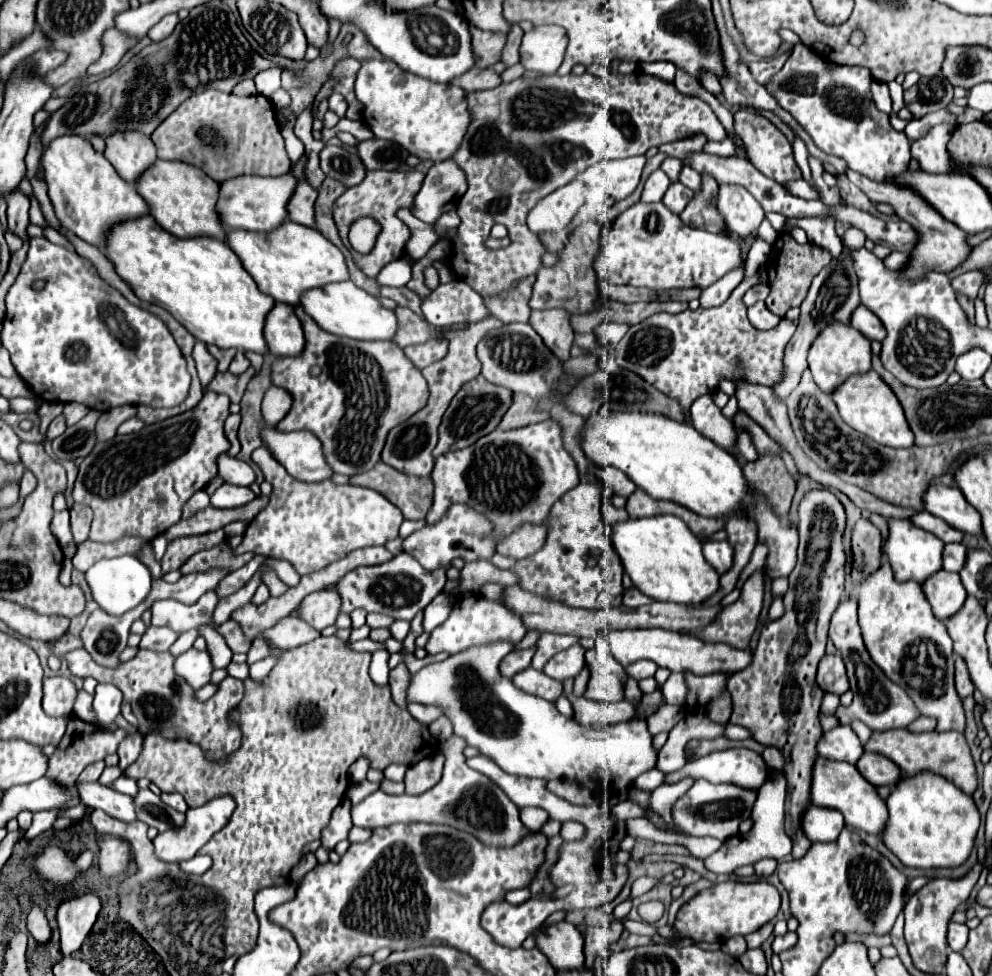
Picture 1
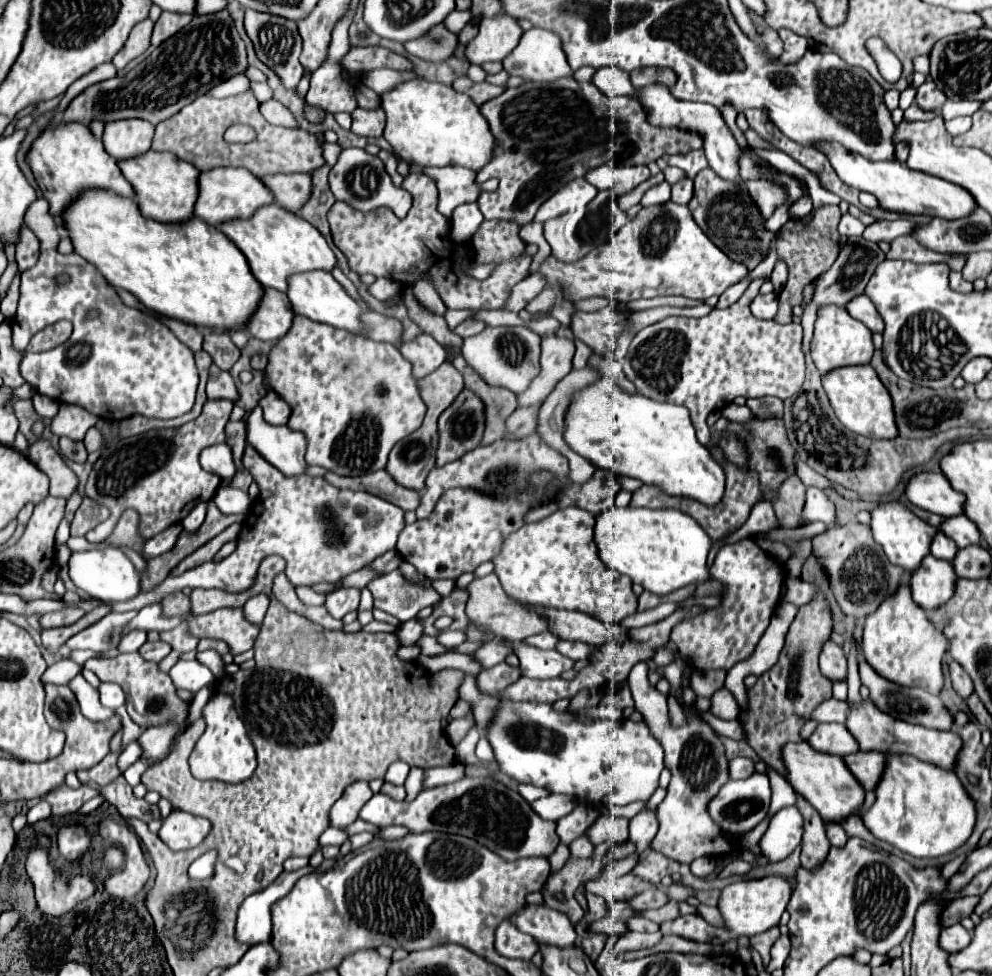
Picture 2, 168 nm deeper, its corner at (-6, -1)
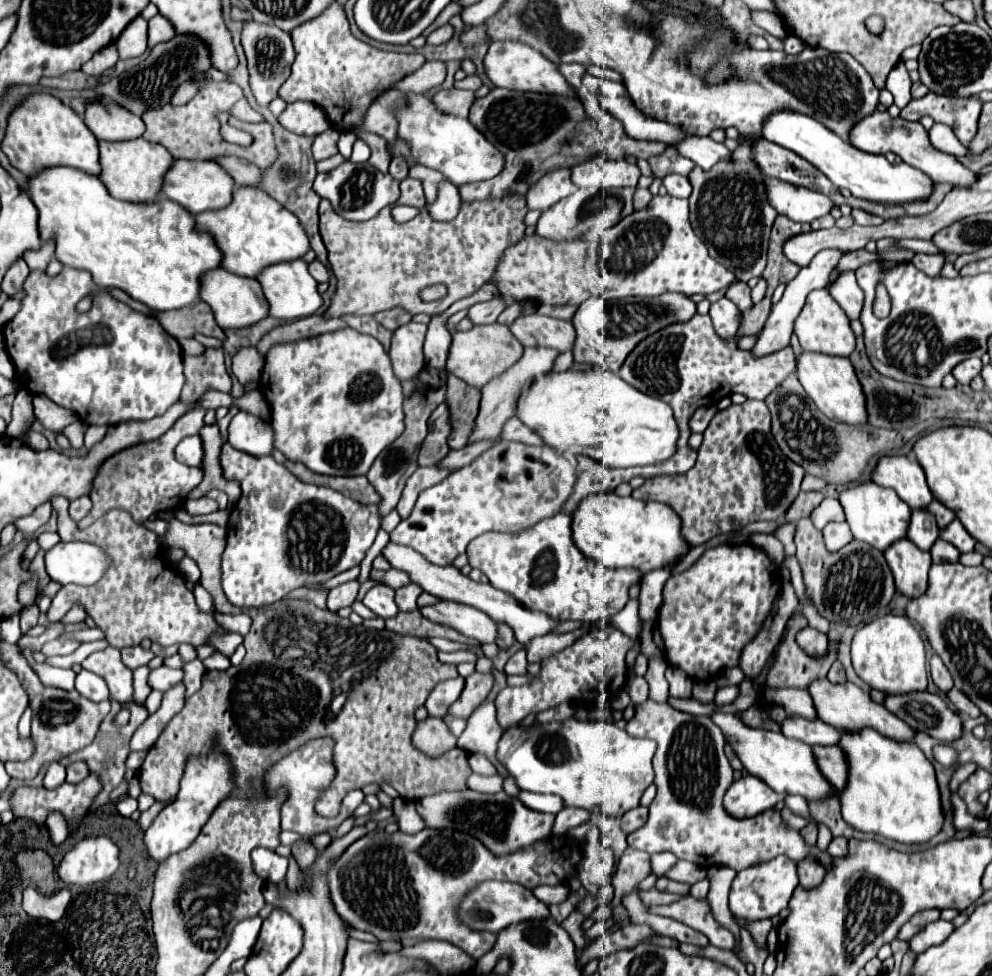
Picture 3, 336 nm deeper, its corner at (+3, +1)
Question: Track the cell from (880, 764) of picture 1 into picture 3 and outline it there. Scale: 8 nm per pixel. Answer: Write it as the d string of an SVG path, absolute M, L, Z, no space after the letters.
M817 745L813 747L813 755L817 755L817 767L821 767L821 773L833 783L833 787L841 789L847 783L847 759L839 747L825 747Z

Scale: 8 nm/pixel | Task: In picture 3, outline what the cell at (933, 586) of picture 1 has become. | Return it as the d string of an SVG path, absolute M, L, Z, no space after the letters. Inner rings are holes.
M899 539L883 555L893 571L899 593L907 597L917 597L925 591L927 573L931 567L931 555L927 551L921 551L909 539ZM905 547L909 549L905 551Z

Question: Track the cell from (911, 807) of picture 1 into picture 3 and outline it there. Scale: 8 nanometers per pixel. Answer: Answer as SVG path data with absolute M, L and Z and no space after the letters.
M863 727L861 731L841 731L841 743L837 743L837 747L841 747L847 755L845 759L849 759L849 783L841 789L839 795L841 815L845 823L849 823L857 831L879 833L899 843L925 843L941 831L943 811L935 769L915 743L895 741L883 737L871 727Z

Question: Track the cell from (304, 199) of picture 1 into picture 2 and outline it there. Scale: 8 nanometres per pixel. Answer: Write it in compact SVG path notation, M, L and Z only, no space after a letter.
M282 173L262 177L262 181L274 193L276 203L290 213L298 213L312 193L312 173Z

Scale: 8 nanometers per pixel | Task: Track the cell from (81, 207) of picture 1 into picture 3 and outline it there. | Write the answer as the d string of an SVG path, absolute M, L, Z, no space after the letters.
M29 93L11 111L11 115L7 117L7 129L1 141L1 149L7 155L9 163L23 171L27 177L55 165L75 167L91 175L99 175L101 171L97 159L97 137L83 123L83 117L79 117L69 105L63 105L49 93Z

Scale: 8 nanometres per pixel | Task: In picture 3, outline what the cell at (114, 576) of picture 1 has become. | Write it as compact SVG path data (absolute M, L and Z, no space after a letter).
M59 541L55 547L51 547L47 553L45 553L45 569L47 569L47 575L61 583L61 585L69 585L69 583L75 583L75 585L93 585L97 583L105 569L109 567L109 557L93 543L85 543L85 541L71 541L71 543L65 543L65 541Z

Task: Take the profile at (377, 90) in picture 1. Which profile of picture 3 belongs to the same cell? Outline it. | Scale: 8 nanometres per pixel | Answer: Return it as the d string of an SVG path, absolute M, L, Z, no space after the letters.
M407 95L407 107L397 111L399 139L411 143L417 163L437 169L447 181L461 187L475 181L493 179L505 167L505 157L467 121L453 115L441 115L427 95Z

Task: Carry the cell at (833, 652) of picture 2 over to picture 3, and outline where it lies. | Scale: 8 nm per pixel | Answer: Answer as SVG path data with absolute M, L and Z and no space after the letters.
M805 627L797 633L797 643L799 647L811 655L811 657L823 657L827 655L827 647L829 647L829 639L827 635L823 635L821 631L813 629L813 627Z

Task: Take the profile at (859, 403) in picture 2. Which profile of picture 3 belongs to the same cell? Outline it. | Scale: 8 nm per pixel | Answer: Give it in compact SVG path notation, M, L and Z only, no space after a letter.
M801 351L795 355L797 359L797 379L801 381L807 395L813 399L813 403L819 407L821 413L825 413L829 419L839 423L865 423L867 411L865 411L865 395L861 391L861 383L857 381L855 369L847 357L833 357L833 355L821 355L813 351Z

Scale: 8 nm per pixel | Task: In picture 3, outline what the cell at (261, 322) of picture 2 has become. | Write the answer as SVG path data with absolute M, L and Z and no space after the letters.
M225 269L217 271L205 271L201 277L201 301L209 303L215 315L215 321L221 329L235 329L235 327L249 327L263 317L267 317L267 301L263 297L261 285L255 279L245 279L239 275L233 275Z

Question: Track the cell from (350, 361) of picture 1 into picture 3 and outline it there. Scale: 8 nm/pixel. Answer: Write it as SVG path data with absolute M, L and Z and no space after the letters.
M343 327L295 343L275 345L265 357L259 389L271 407L275 449L321 475L365 475L377 455L403 433L403 389L393 375L383 345L365 333Z

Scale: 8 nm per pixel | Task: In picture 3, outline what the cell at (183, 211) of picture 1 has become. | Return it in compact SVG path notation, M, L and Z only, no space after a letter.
M141 137L141 139L121 141L121 143L99 141L99 163L101 163L99 179L103 181L103 185L111 191L115 199L147 203L157 199L161 183L163 183L163 175L171 167L173 157L165 147L157 143L149 143Z

